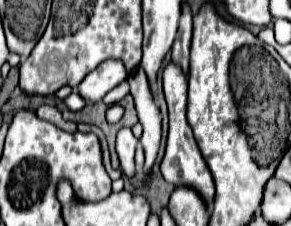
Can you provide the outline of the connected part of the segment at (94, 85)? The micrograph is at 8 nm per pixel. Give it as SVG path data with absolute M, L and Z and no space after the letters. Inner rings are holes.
M107 60L101 66L97 66L91 74L85 76L77 92L89 102L101 102L103 96L115 86L119 86L125 78L127 78L127 68L123 66L123 62Z

